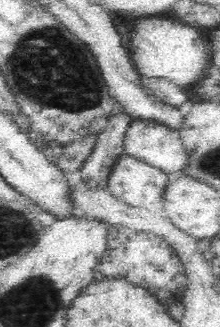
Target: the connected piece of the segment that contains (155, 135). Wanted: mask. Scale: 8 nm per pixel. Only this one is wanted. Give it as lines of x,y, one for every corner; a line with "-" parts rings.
153,121
130,123
124,139
124,155
151,164
171,178
184,175
191,163
181,134

